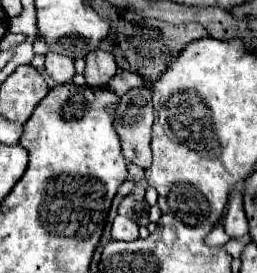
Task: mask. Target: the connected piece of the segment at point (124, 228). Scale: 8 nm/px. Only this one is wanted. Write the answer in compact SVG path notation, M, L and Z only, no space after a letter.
M117 215L113 221L111 235L117 241L135 241L135 239L139 239L139 225L123 215Z

